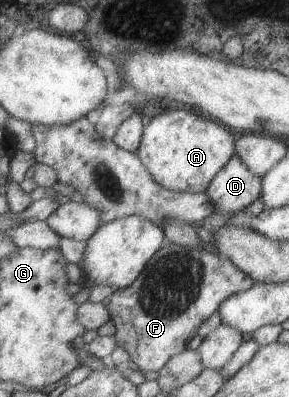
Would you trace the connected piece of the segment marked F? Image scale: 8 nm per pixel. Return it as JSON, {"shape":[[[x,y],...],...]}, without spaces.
{"shape":[[[169,242],[169,244],[163,246],[145,264],[141,275],[137,276],[137,279],[129,287],[117,288],[114,291],[114,294],[110,297],[111,302],[109,302],[107,308],[110,313],[110,320],[115,323],[115,327],[117,328],[117,333],[114,338],[118,340],[118,346],[120,348],[127,350],[127,353],[131,356],[132,366],[134,368],[138,368],[143,374],[147,374],[148,372],[158,372],[173,356],[176,356],[187,349],[188,343],[198,334],[198,329],[201,327],[201,324],[203,324],[203,322],[205,322],[207,318],[210,318],[215,312],[218,312],[220,305],[227,298],[230,298],[233,294],[247,291],[255,284],[256,282],[252,280],[251,276],[242,272],[230,259],[227,259],[221,254],[211,254],[211,252],[207,252],[201,247],[191,249]]]}

